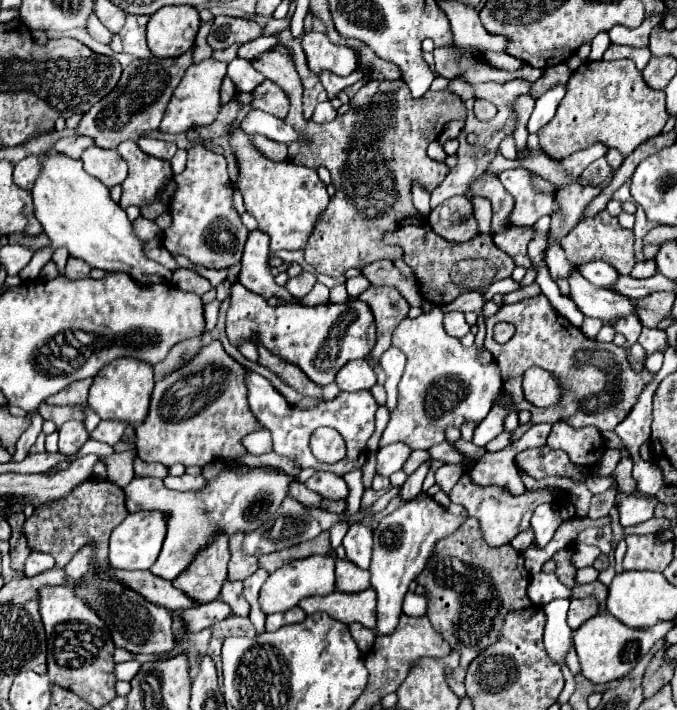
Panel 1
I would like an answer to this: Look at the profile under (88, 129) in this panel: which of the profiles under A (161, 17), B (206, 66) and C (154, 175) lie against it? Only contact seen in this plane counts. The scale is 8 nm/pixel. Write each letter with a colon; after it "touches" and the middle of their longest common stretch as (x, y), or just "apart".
A: touches (163, 57)
B: touches (168, 100)
C: touches (126, 140)

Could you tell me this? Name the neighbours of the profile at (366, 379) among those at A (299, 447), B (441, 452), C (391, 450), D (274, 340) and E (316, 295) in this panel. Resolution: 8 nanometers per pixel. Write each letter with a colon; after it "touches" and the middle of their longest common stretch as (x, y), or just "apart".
A: touches (355, 391)
B: apart
C: apart
D: touches (345, 364)
E: apart

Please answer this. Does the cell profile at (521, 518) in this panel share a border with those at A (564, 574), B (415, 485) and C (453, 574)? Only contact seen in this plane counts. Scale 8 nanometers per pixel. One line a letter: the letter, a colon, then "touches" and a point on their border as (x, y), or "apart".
A: apart
B: apart
C: touches (482, 533)

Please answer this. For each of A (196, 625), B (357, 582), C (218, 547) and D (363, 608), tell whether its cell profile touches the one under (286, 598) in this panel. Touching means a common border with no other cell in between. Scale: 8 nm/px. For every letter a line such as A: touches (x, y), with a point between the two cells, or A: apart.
A: apart
B: touches (334, 575)
C: apart
D: touches (316, 595)

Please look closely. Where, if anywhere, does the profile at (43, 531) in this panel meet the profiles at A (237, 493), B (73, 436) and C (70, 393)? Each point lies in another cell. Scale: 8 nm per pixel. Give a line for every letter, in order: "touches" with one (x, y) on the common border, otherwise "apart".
A: touches (124, 501)
B: apart
C: apart

